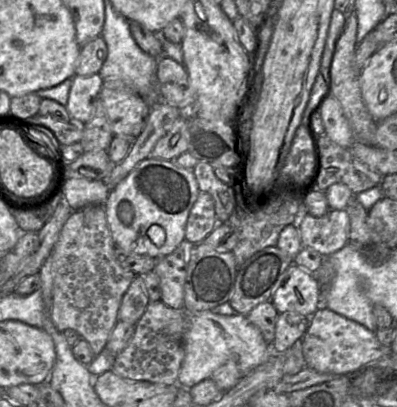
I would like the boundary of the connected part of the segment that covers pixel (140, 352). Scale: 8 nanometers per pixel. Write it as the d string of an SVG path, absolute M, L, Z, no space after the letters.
M161 300L149 302L144 314L135 325L131 341L114 358L111 370L122 378L134 381L163 385L178 384L178 374L185 354L187 330L188 314L184 308L171 308Z

